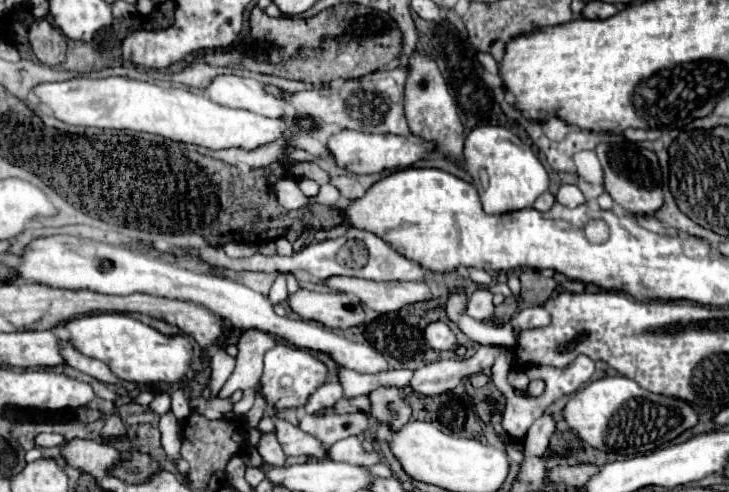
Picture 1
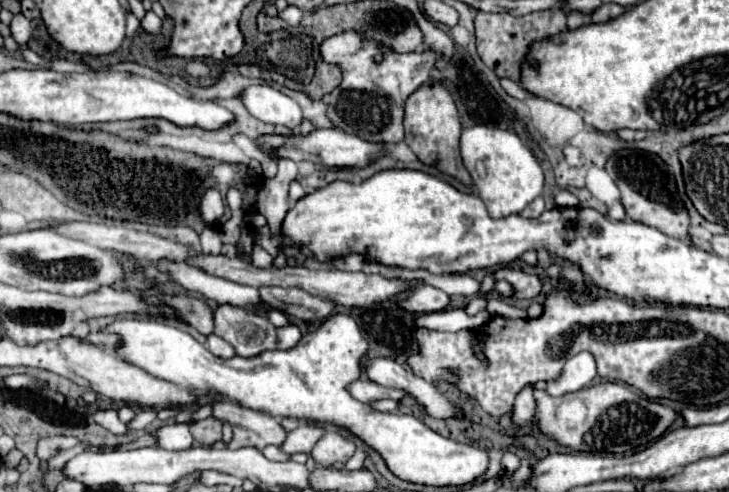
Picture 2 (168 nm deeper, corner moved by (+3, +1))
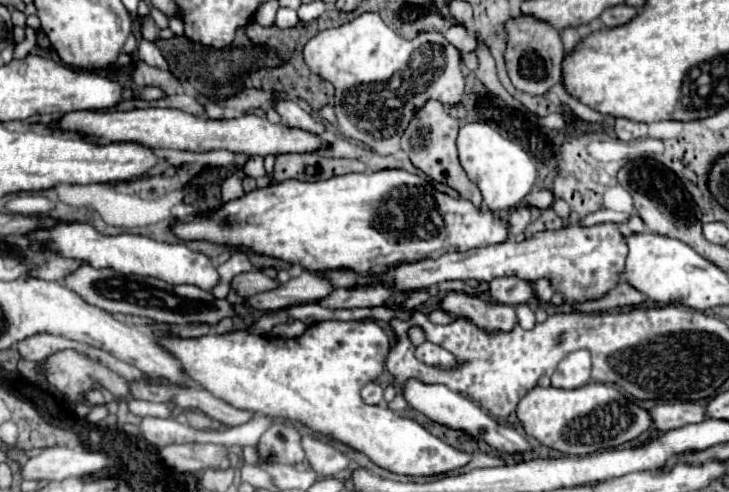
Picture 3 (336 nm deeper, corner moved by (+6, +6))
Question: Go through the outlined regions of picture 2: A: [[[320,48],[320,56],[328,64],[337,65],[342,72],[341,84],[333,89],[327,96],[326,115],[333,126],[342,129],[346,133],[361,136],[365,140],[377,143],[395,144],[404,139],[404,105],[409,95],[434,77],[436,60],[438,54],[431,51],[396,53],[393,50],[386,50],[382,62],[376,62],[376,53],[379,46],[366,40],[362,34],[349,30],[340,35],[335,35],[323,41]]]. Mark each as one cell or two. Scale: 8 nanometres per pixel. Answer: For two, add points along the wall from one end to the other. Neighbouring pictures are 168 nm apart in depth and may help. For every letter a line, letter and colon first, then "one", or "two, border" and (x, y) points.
A: one

